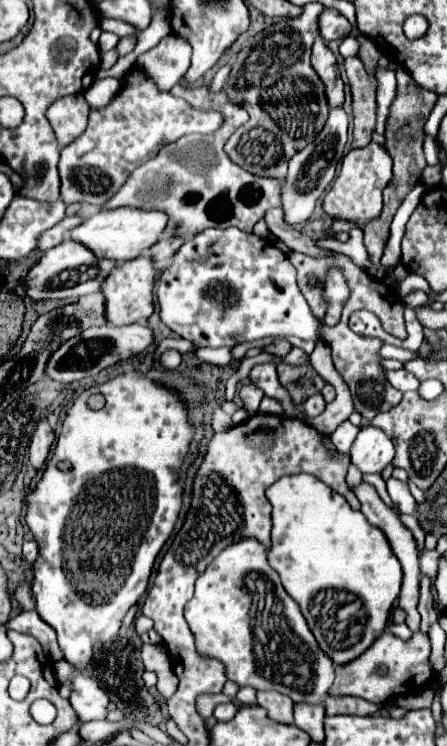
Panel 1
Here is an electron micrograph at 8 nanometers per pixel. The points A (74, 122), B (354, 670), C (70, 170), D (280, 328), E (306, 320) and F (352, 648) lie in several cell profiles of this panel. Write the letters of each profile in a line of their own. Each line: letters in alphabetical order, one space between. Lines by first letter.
A
B
C
D E
F

